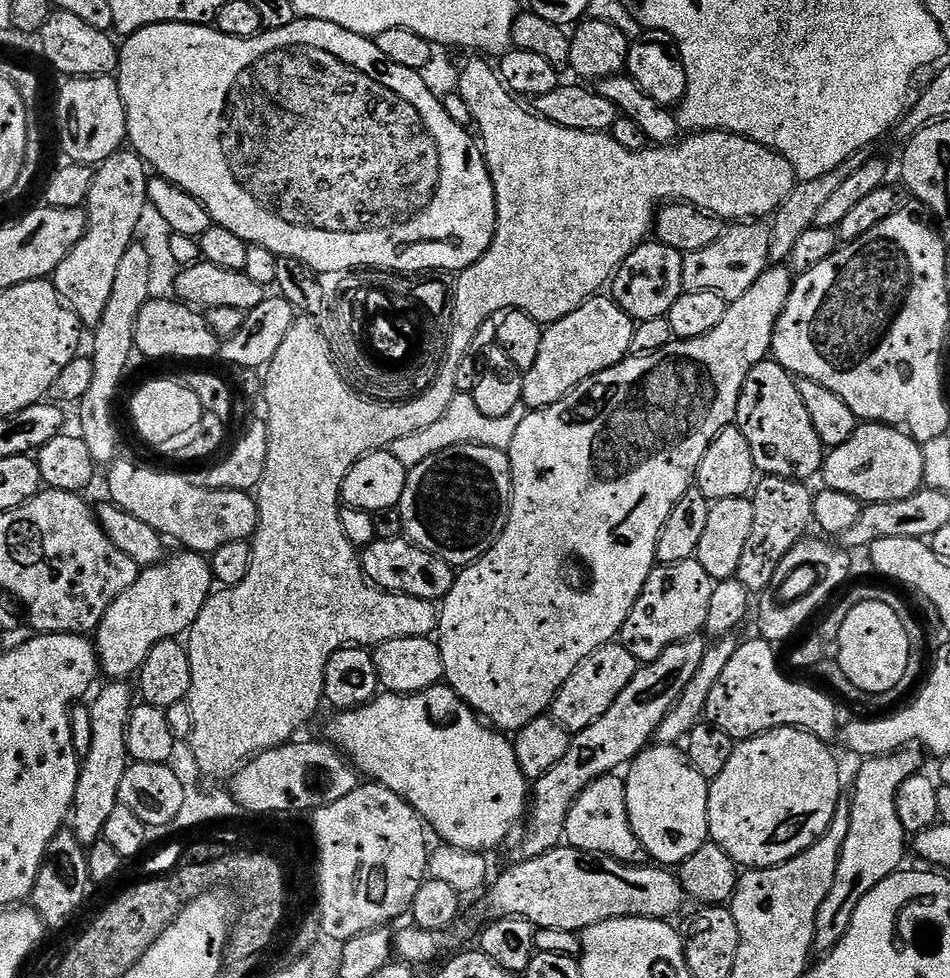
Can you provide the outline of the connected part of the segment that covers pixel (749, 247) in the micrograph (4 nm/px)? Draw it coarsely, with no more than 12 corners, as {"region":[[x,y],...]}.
{"region":[[736,222],[687,253],[689,292],[742,298],[769,267],[771,231]]}

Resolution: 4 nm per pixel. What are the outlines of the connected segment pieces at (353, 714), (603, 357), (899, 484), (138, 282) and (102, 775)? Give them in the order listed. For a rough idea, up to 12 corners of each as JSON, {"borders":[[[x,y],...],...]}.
{"borders":[[[447,683],[340,710],[327,739],[451,848],[530,807],[513,741]],[[604,294],[544,328],[523,405],[622,362],[636,324]],[[864,422],[825,455],[823,487],[861,505],[924,487],[924,449]],[[122,254],[96,323],[94,382],[78,434],[98,466],[117,459],[112,403],[134,357],[134,326],[153,295],[152,256]],[[108,682],[90,704],[70,827],[103,837],[130,763],[134,692]]]}

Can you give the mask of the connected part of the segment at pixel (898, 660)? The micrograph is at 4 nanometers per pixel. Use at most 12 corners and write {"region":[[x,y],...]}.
{"region":[[880,600],[853,603],[835,638],[842,674],[866,694],[902,681],[910,643]]}

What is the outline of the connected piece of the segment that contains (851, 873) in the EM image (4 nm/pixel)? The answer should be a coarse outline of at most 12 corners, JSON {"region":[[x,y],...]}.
{"region":[[919,747],[869,756],[850,792],[850,834],[814,948],[850,930],[858,902],[901,871],[906,833],[898,786],[917,775]]}

